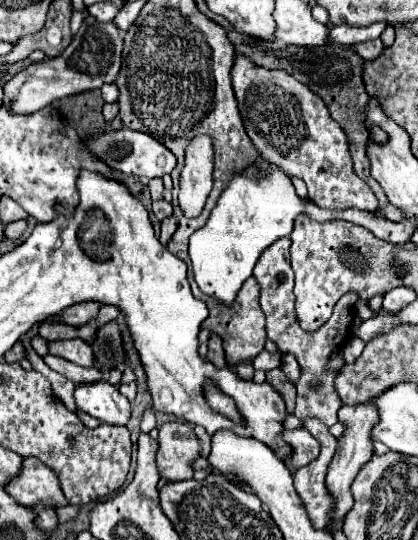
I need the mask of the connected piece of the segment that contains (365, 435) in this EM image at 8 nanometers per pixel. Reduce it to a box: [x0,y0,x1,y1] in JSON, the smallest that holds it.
[326,402,380,522]

